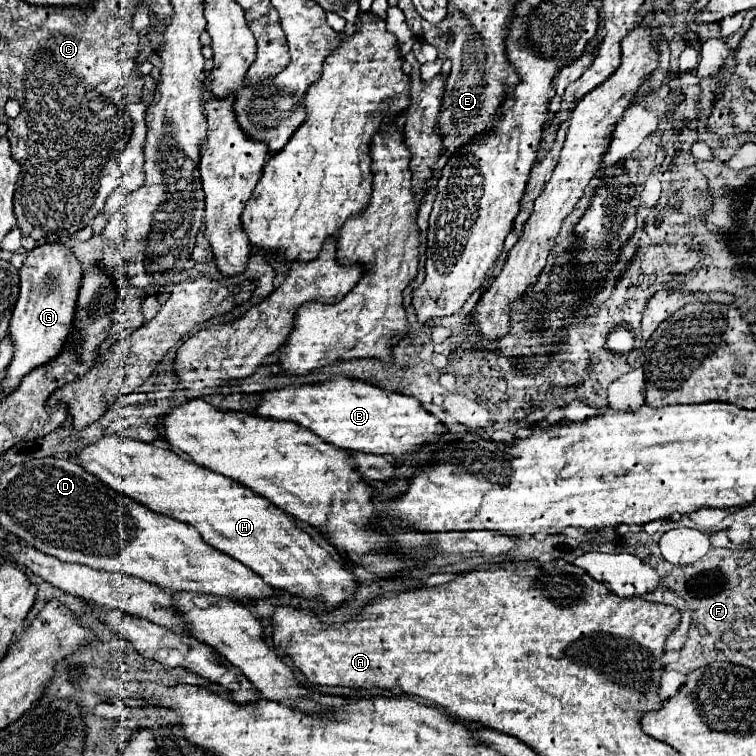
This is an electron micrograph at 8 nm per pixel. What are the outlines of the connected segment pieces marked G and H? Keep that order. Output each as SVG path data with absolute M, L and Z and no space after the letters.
M39 244L27 252L27 258L19 270L21 292L9 326L9 338L13 340L15 354L5 378L1 380L3 392L15 388L23 374L33 370L33 366L41 366L49 362L49 358L57 356L57 348L63 346L65 334L69 334L81 272L83 270L77 256L65 244Z
M105 434L99 440L95 440L93 444L77 450L73 460L81 468L85 468L85 472L93 474L97 480L123 492L125 496L147 506L149 510L171 516L171 518L187 522L187 524L193 524L207 544L229 554L231 558L239 560L241 564L249 566L253 572L257 572L265 580L265 584L269 584L273 588L281 588L281 590L287 590L287 592L291 592L295 596L303 596L303 598L321 598L321 600L325 600L327 608L339 606L343 600L351 598L351 594L355 590L353 574L349 574L341 562L333 560L331 554L325 548L321 548L309 534L299 530L281 508L271 504L267 498L255 494L247 486L243 486L223 474L217 474L209 468L203 468L191 460L185 460L183 456L179 456L173 450L159 448L149 442L129 440L119 434Z

